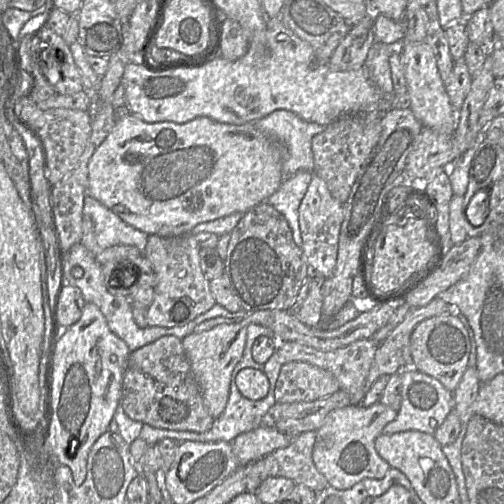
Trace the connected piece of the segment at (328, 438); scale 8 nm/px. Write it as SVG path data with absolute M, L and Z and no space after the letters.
M377 402L370 407L359 405L348 406L331 411L324 419L322 426L316 431L312 459L319 473L327 480L329 486L337 490L347 490L366 478L382 479L390 466L375 450L375 439L382 434L383 428L393 421L397 411Z

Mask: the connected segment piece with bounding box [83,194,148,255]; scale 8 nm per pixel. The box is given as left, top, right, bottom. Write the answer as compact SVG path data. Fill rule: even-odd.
M88 194L84 199L83 216L89 216L94 222L96 240L102 249L116 245L132 245L143 255L148 234L126 223Z

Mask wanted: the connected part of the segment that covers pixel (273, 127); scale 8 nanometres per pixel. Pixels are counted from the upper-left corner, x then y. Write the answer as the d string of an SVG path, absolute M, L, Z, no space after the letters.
M276 110L254 122L262 133L276 139L285 150L282 164L282 180L298 171L314 172L312 139L322 133L326 126L308 122L293 112Z

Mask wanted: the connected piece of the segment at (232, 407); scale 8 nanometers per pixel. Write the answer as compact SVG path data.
M231 375L231 383L230 383L229 398L228 398L227 405L224 411L222 412L222 414L214 420L210 430L206 432L198 433L193 431L176 431L176 430L160 429L144 424L140 431L139 438L144 440L149 446L156 445L159 441L163 440L163 437L173 439L177 442L184 442L184 441L232 442L238 435L262 426L262 422L261 422L262 417L276 403L274 393L273 393L273 386L274 384L271 384L271 381L269 381L269 392L264 399L257 400L257 401L249 400L244 396L242 396L242 394L238 390L236 386L236 376L233 381L233 377Z

